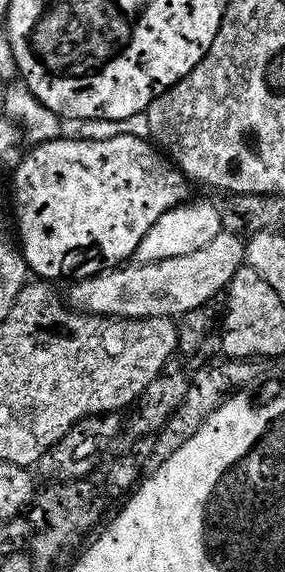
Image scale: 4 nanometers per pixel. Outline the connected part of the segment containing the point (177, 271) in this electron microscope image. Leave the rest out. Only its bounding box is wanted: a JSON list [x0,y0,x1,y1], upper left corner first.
[69,233,247,320]

